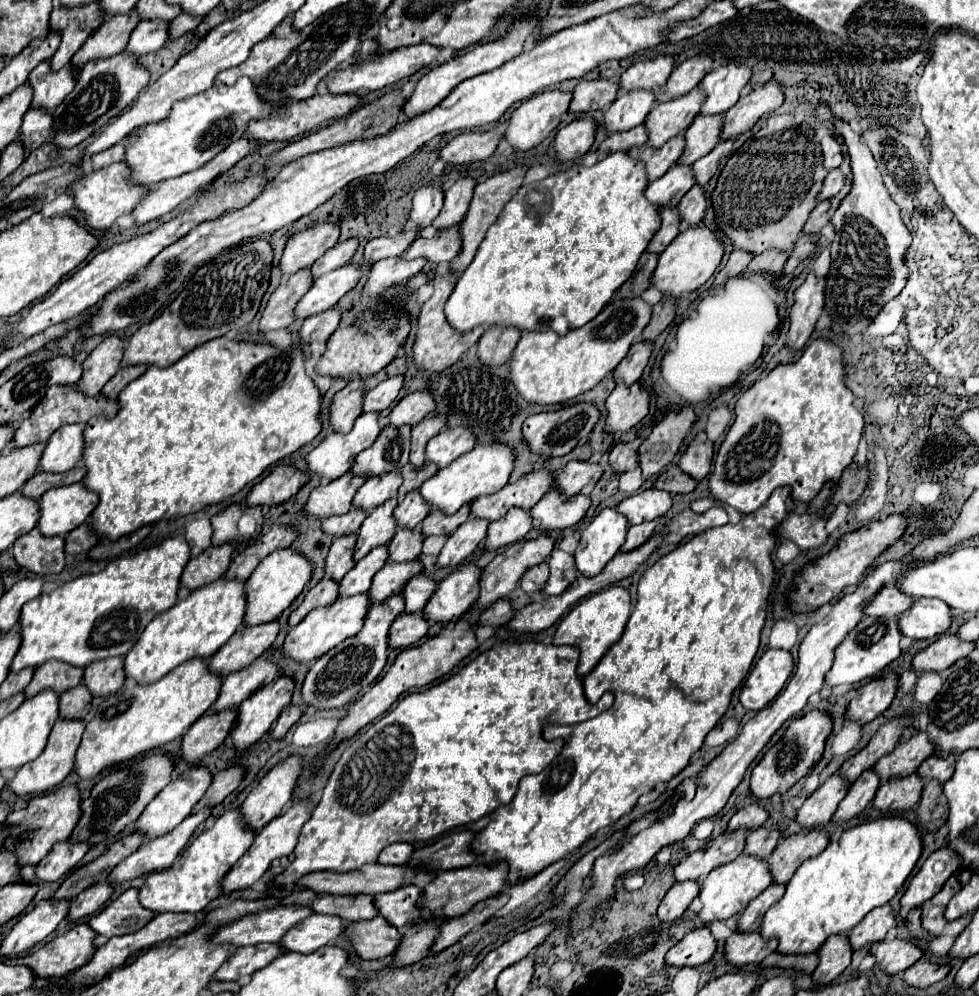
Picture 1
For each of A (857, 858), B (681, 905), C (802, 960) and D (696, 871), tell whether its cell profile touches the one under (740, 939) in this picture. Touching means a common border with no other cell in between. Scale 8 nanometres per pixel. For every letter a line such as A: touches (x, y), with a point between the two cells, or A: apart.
A: touches (769, 937)
B: apart
C: touches (767, 955)
D: apart

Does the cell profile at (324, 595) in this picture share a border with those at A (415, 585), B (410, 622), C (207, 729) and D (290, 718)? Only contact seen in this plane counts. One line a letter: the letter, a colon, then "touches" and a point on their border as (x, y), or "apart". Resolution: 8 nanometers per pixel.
A: apart
B: apart
C: apart
D: apart

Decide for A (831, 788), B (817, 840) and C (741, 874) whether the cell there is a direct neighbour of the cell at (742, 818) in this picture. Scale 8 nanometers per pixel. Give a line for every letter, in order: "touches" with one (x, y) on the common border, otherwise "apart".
A: apart
B: apart
C: apart

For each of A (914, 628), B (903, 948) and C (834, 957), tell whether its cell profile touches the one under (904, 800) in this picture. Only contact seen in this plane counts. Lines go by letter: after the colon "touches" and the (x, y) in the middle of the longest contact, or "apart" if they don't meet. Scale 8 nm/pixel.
A: apart
B: apart
C: apart

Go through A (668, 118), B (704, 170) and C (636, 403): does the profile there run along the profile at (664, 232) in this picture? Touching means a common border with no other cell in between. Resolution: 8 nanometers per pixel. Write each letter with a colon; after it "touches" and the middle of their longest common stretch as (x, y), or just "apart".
A: apart
B: apart
C: apart

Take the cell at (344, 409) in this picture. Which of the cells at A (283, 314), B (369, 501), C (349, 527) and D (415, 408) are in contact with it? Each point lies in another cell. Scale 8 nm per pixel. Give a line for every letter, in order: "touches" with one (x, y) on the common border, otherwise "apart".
A: apart
B: apart
C: apart
D: apart

